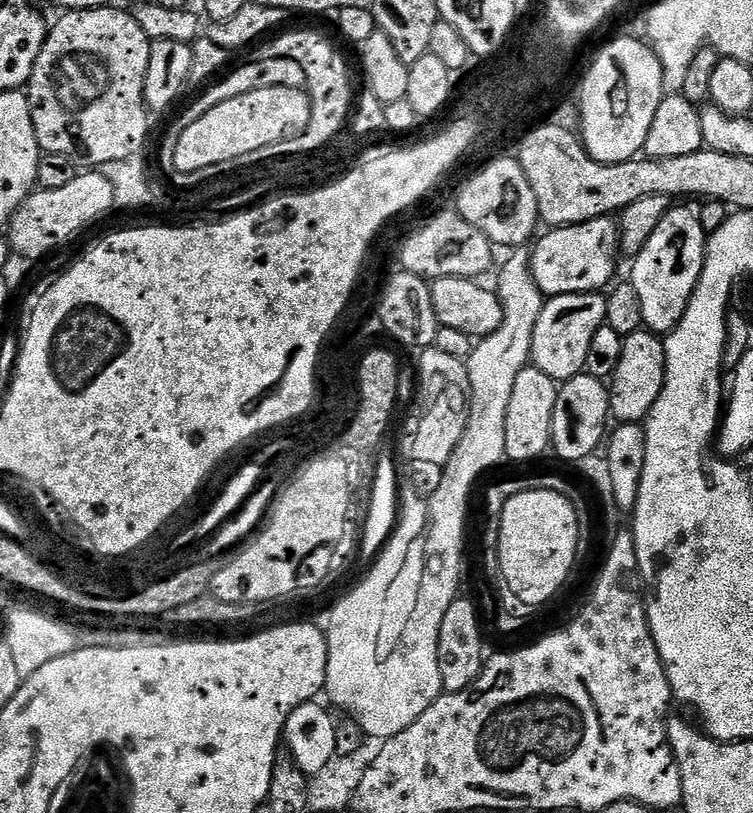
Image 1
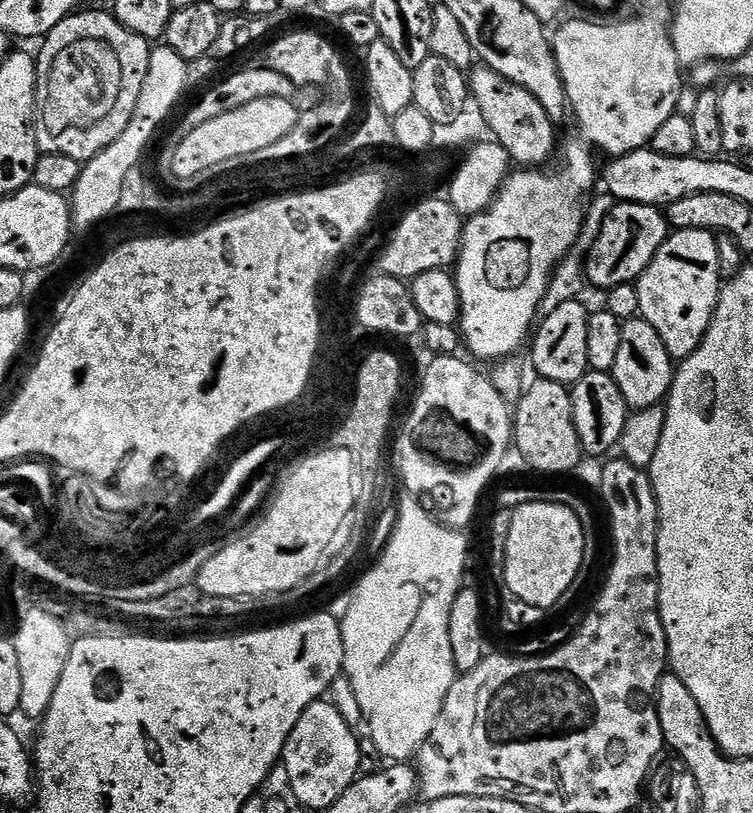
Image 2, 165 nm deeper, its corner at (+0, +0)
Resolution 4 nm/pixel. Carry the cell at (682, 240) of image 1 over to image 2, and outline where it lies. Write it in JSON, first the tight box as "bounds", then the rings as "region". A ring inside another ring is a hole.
{"bounds":[635,230,720,361],"region":[[[706,230],[673,231],[635,281],[640,316],[658,330],[658,338],[677,361],[686,359],[702,342],[720,297],[720,248],[716,240]]]}

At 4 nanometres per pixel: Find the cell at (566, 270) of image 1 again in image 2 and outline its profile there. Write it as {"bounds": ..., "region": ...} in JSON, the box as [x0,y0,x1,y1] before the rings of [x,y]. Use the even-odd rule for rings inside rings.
{"bounds":[585,202,670,290],"region":[[[623,202],[617,203],[615,207],[613,212],[611,209],[605,215],[600,233],[585,255],[585,279],[591,287],[593,284],[601,290],[639,280],[646,266],[650,266],[654,254],[658,254],[658,250],[670,235],[665,213],[659,207]]]}

